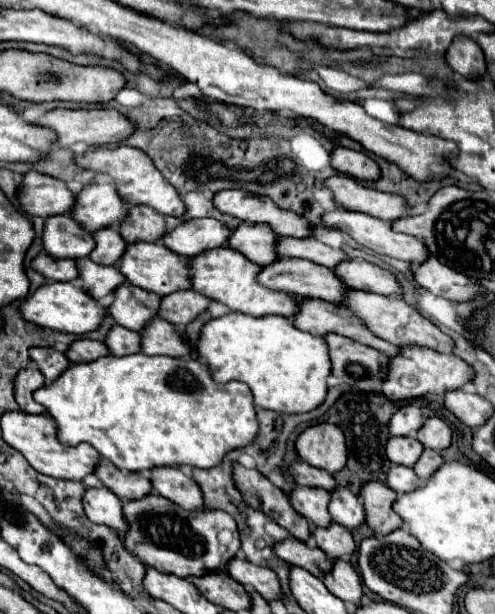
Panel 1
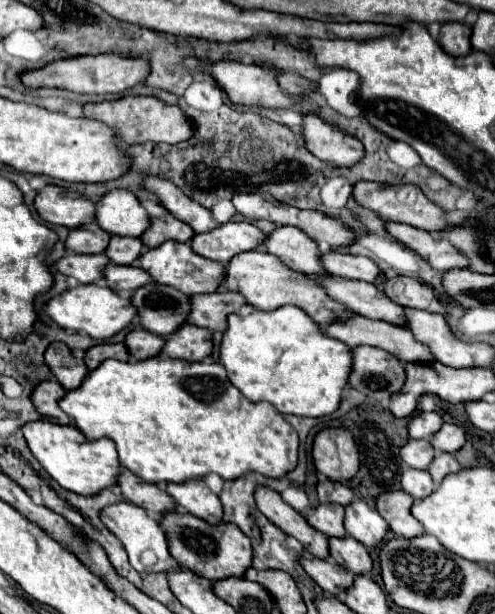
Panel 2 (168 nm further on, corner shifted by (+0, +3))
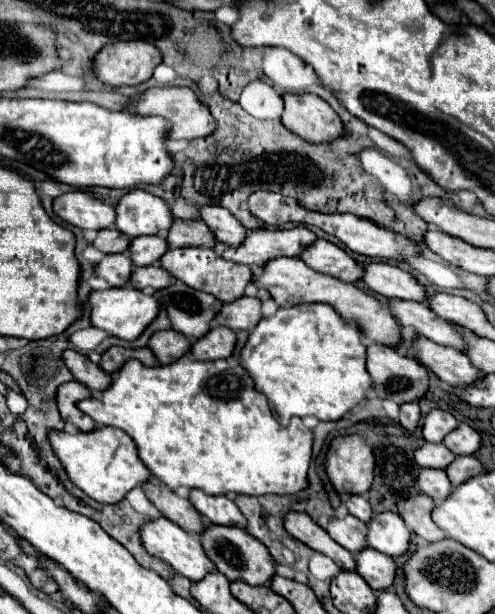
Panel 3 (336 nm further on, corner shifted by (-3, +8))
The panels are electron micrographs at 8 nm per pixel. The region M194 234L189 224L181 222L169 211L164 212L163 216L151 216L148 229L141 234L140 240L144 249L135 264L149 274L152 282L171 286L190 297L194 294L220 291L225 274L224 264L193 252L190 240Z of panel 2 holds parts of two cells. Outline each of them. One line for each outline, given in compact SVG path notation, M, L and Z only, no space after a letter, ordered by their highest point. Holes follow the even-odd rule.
M166 211L163 216L150 217L148 229L142 232L140 240L142 240L144 247L155 248L167 240L190 243L194 234L195 232L189 224L181 222L169 211Z
M167 240L155 248L144 247L135 264L149 274L152 282L171 286L190 297L194 294L220 291L225 274L224 264L196 254L192 251L190 243L175 240Z

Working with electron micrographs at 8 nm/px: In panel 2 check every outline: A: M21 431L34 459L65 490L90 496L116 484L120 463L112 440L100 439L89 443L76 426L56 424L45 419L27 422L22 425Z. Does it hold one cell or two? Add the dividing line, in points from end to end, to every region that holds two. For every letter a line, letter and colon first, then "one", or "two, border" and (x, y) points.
A: one

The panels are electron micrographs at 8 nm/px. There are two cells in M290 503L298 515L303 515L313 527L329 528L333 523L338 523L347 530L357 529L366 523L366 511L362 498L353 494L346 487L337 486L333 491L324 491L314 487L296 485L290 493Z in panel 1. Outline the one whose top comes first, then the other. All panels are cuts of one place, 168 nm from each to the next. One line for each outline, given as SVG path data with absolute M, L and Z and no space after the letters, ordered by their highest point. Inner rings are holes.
M296 485L289 498L294 511L303 515L313 527L329 528L334 523L329 514L329 491Z
M337 486L337 489L330 491L329 514L334 523L338 523L347 530L357 529L366 523L366 511L362 498L346 487Z

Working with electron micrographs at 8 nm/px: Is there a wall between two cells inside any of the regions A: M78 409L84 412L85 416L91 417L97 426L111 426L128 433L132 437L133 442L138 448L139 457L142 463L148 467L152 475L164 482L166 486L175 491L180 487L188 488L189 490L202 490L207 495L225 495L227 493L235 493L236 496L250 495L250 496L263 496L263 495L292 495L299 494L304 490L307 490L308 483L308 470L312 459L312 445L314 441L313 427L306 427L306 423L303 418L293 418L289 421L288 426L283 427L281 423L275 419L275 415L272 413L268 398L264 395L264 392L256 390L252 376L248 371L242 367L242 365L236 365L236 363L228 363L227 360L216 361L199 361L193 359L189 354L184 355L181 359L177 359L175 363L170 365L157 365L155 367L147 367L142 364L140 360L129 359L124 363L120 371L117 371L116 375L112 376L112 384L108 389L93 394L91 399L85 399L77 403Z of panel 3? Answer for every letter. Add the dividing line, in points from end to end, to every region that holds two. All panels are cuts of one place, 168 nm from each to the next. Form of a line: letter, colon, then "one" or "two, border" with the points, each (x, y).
A: one

